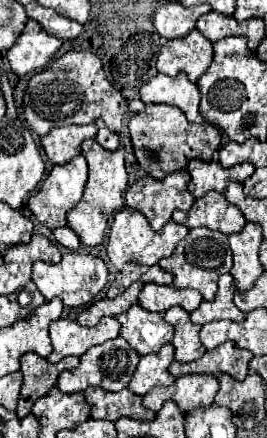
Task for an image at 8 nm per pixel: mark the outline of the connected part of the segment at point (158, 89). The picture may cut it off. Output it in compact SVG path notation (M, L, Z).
M185 72L175 78L157 74L141 86L141 100L145 104L171 104L183 110L189 122L199 120L199 88L189 82Z

